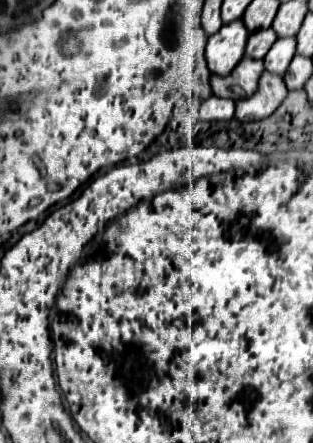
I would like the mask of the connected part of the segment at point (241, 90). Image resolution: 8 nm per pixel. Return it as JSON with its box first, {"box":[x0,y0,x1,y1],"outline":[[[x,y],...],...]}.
{"box":[211,58,263,100],"outline":[[[243,58],[231,74],[227,76],[211,76],[211,88],[213,94],[219,98],[231,98],[231,100],[241,100],[249,98],[257,90],[259,76],[263,72],[263,60],[253,60],[253,58]]]}

